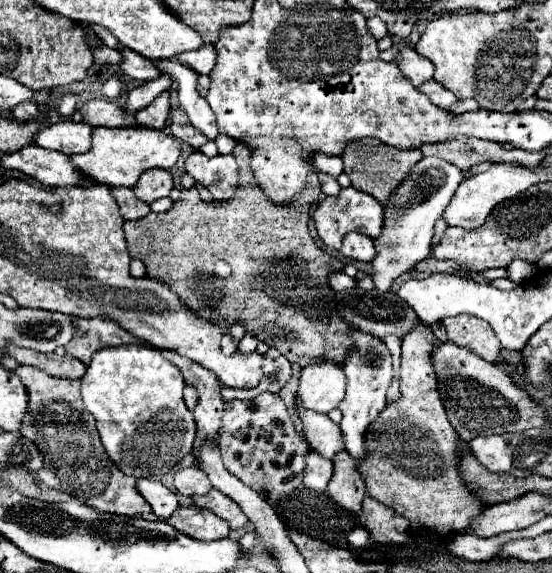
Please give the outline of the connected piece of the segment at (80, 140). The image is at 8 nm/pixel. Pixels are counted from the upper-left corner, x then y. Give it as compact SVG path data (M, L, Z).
M60 121L50 127L44 127L36 143L46 149L60 151L64 155L74 153L86 153L90 149L90 137L92 137L92 125L88 123L74 123L74 121Z

